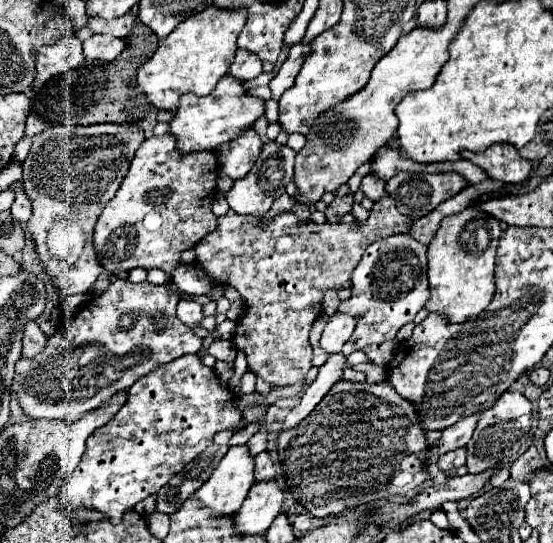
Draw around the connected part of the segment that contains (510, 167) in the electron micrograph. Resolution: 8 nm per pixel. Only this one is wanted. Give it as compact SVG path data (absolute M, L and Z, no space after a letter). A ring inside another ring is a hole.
M493 144L483 152L463 152L463 156L481 166L489 178L505 184L521 184L533 168L533 162L521 158L511 144Z

